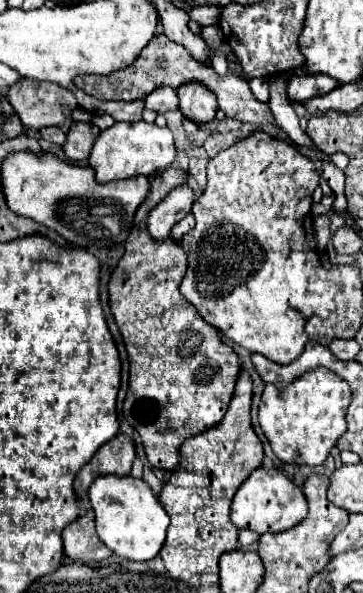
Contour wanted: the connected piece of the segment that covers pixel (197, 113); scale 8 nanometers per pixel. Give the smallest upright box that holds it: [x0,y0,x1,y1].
[177,82,217,124]

